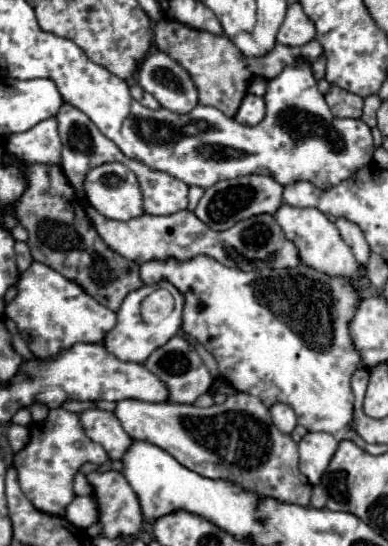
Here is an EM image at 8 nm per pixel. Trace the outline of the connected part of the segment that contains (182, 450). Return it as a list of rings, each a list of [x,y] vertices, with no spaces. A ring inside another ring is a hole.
[[[236,393],[236,395],[230,395],[226,403],[212,405],[206,409],[200,409],[196,405],[182,405],[182,403],[146,403],[136,399],[122,399],[116,403],[114,415],[118,417],[124,431],[132,439],[148,441],[166,449],[184,467],[204,477],[232,479],[236,483],[242,483],[242,487],[256,491],[262,497],[274,497],[284,503],[310,505],[312,485],[298,469],[298,445],[292,441],[290,435],[282,435],[276,429],[276,425],[270,419],[268,407],[258,397]]]

